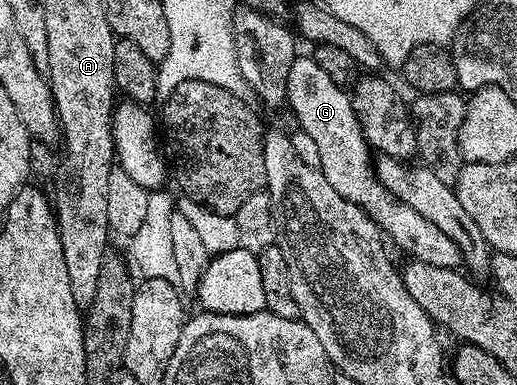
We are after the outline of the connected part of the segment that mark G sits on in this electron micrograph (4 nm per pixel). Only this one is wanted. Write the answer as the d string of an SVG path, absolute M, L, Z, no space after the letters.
M311 56L294 58L291 64L291 72L287 76L287 92L285 96L288 109L293 109L294 116L301 121L298 122L300 129L306 130L311 136L311 140L315 140L315 145L319 148L321 175L325 177L327 184L331 184L331 188L335 188L335 192L339 192L339 196L343 196L348 202L358 206L377 225L382 235L392 245L394 242L403 253L410 254L408 257L412 261L431 264L435 268L447 268L448 270L458 269L462 265L462 254L459 248L456 247L454 240L451 240L435 224L424 219L410 204L405 204L403 200L397 199L378 180L374 170L375 158L371 153L369 141L361 130L357 113L353 107L352 97L344 87L337 85L334 80L331 80L331 77L327 76L327 73Z

